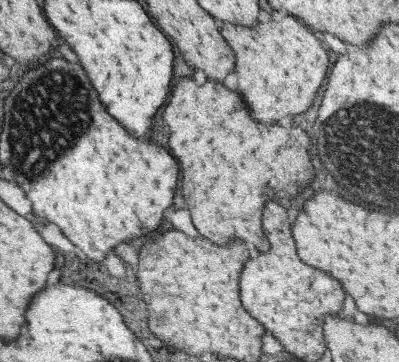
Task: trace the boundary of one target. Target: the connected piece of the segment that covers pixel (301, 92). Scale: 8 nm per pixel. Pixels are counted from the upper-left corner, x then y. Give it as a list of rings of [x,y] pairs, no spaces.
[[[286,16],[278,22],[278,40],[274,40],[274,32],[270,26],[272,24],[266,24],[264,28],[264,24],[256,24],[252,28],[242,28],[234,24],[224,24],[220,28],[222,36],[236,52],[238,92],[244,96],[248,104],[254,106],[254,84],[264,84],[264,88],[268,88],[274,94],[268,96],[266,106],[282,106],[286,116],[302,114],[312,106],[314,96],[328,74],[328,50],[318,38],[314,38],[314,34],[306,26],[302,26],[292,16]]]

